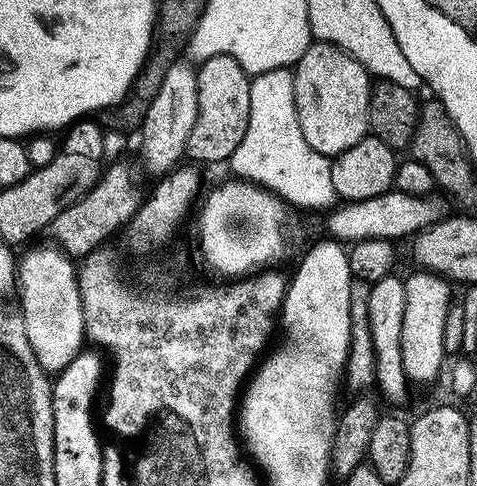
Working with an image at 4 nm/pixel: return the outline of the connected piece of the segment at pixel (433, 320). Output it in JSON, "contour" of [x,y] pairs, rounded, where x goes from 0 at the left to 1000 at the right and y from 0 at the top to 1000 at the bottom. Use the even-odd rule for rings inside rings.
{"contour":[[[868,558],[851,580],[851,638],[843,683],[843,737],[857,782],[901,784],[927,759],[927,735],[937,733],[931,714],[931,673],[943,652],[945,580],[910,558]]]}

